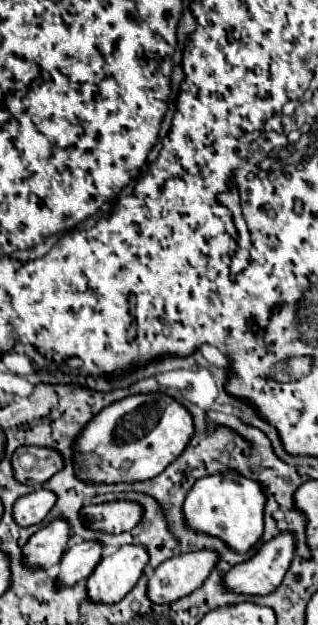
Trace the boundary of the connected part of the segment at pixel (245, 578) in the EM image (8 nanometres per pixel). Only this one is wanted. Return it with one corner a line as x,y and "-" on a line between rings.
282,531
274,539
264,543
252,559
234,565
228,571
228,575
224,577
224,583
228,583
230,591
240,591
240,593
246,593
246,595
266,595
266,593
272,593
282,583
286,571
290,569
294,553
296,553
294,533
292,531

